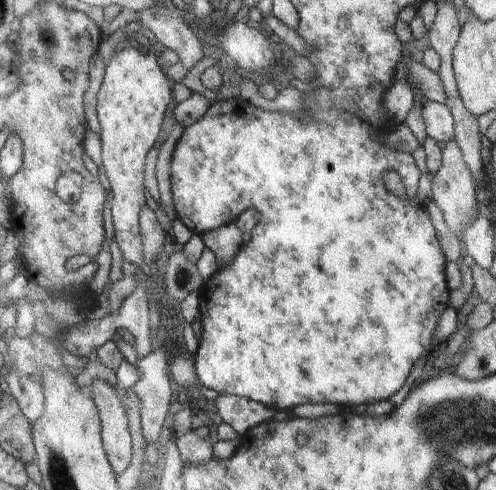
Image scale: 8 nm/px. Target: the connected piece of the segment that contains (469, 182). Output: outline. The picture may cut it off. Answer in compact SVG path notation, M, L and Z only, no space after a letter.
M454 139L447 141L444 148L440 149L441 164L439 168L430 175L431 200L441 210L446 228L461 242L461 229L469 224L475 216L474 180L463 162L461 151L455 144Z

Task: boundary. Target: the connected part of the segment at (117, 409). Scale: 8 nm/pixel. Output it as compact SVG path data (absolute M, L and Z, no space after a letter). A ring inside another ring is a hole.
M106 380L87 382L92 400L99 408L102 422L103 446L117 474L125 472L133 462L134 440L126 409L117 392Z

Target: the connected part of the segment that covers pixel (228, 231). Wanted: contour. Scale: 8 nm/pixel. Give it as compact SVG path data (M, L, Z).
M227 223L209 232L200 234L201 242L207 246L216 258L218 269L224 269L241 246L241 234L238 226Z

